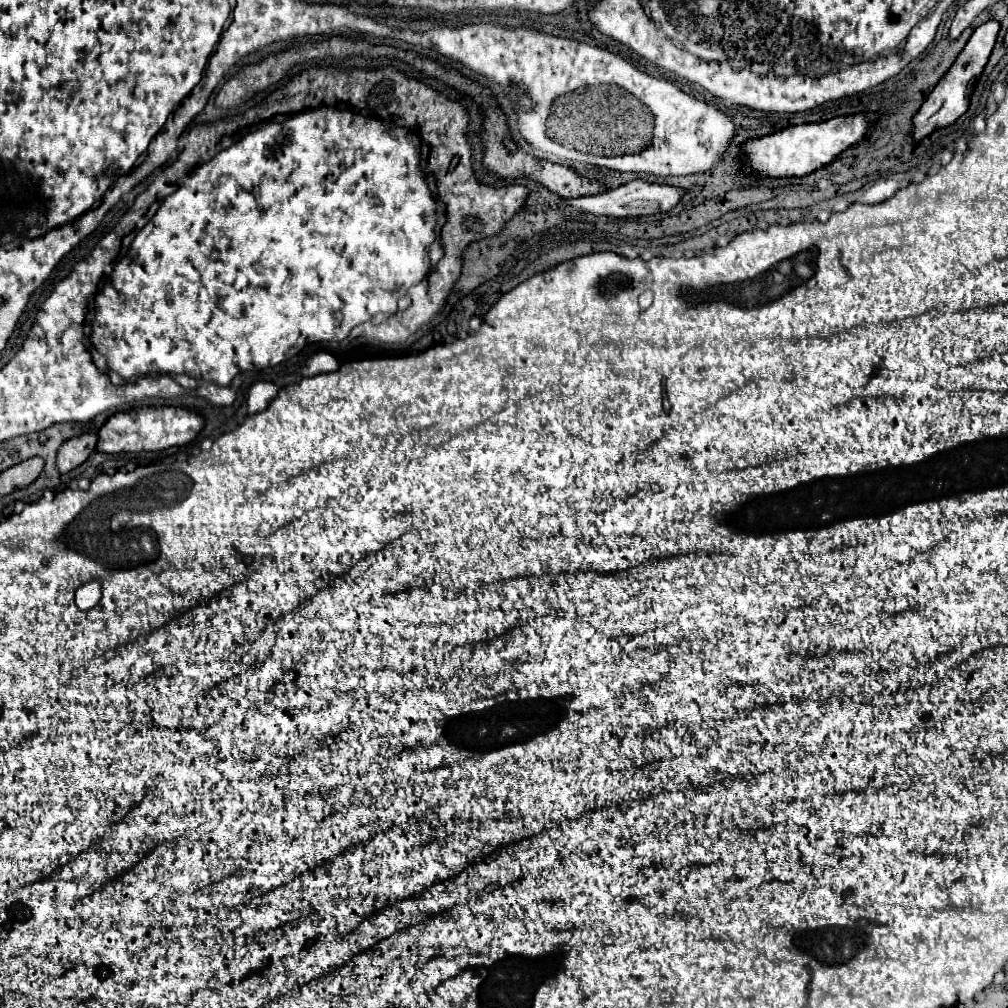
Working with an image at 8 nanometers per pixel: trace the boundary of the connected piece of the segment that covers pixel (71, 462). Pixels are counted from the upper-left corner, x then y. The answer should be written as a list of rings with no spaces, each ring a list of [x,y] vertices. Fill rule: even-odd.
[[[86,433],[80,437],[68,439],[60,451],[58,451],[58,471],[68,473],[74,467],[82,465],[92,451],[96,451],[96,441],[98,437],[94,433]]]

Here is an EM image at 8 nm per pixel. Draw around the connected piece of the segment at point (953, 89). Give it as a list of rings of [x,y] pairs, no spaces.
[[[990,19],[986,23],[982,23],[980,27],[974,29],[970,41],[966,43],[966,47],[962,49],[962,53],[956,57],[954,65],[948,69],[948,73],[940,79],[940,83],[934,87],[934,91],[926,97],[922,109],[916,113],[914,117],[914,131],[912,131],[912,137],[914,141],[920,141],[922,137],[930,135],[934,129],[938,127],[944,127],[948,123],[954,123],[960,115],[966,113],[968,109],[968,99],[966,99],[966,93],[968,93],[968,83],[970,81],[976,81],[980,75],[982,75],[982,69],[984,65],[988,63],[988,57],[994,49],[994,43],[996,43],[996,35],[1000,31],[1000,21],[998,19]]]

